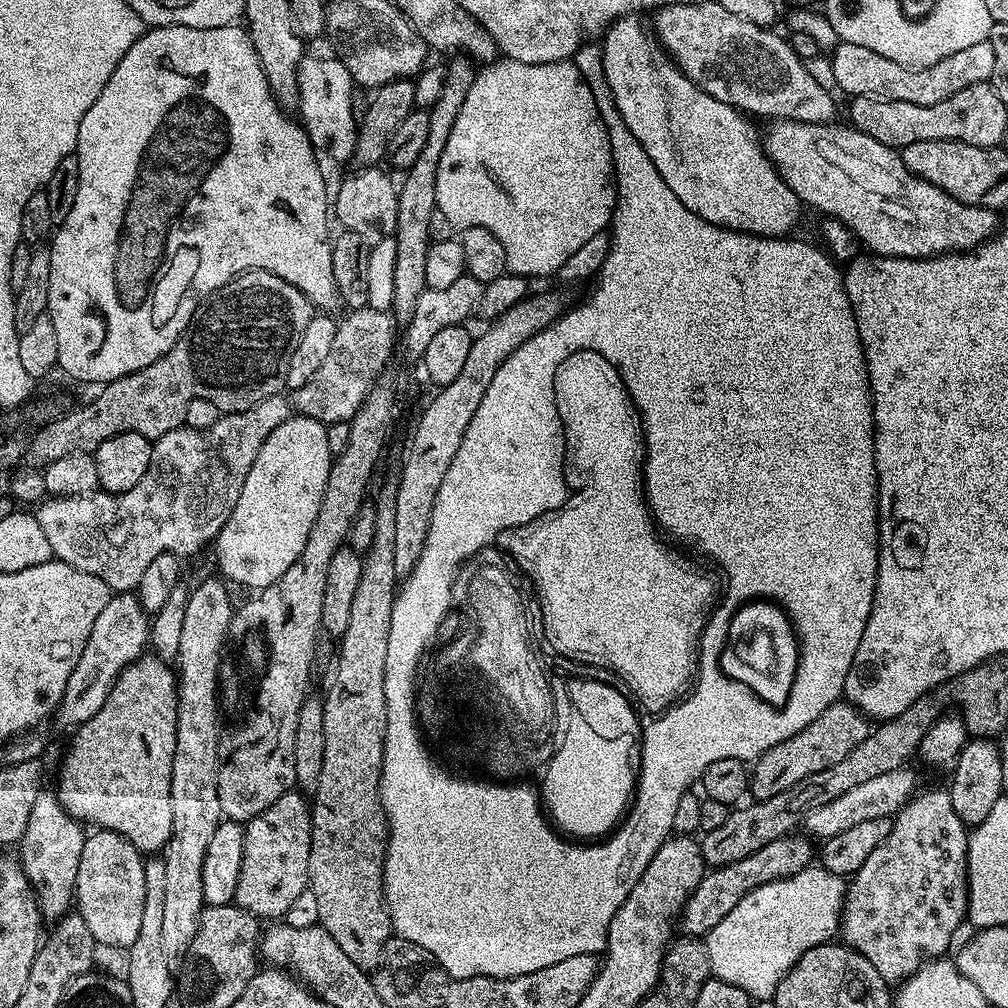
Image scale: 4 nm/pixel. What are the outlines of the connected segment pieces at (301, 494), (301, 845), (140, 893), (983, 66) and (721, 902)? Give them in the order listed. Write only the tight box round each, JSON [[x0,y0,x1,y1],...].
[[214,414,333,590],[235,790,312,918],[74,830,146,948],[830,39,994,106],[679,835,814,938]]

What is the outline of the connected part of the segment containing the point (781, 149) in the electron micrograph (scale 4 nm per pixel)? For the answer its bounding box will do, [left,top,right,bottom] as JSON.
[763,120,998,260]

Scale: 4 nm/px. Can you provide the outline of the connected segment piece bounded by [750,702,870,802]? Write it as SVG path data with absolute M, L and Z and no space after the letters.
M837 702L826 706L826 710L822 710L806 730L798 730L794 738L786 738L786 742L778 742L778 746L756 757L750 768L751 799L759 802L774 794L782 794L782 790L792 788L802 782L802 778L810 778L810 774L818 774L826 770L826 766L842 762L842 758L851 754L868 737L869 731L869 717L854 705Z

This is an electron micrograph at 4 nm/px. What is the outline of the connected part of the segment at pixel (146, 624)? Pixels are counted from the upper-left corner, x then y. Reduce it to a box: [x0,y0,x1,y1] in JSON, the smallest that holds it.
[54,591,150,730]

